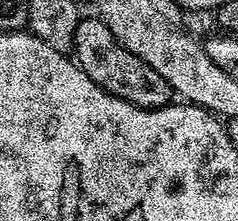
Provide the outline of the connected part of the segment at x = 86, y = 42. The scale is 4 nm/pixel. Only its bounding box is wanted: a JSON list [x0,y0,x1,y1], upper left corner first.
[74,16,174,110]

